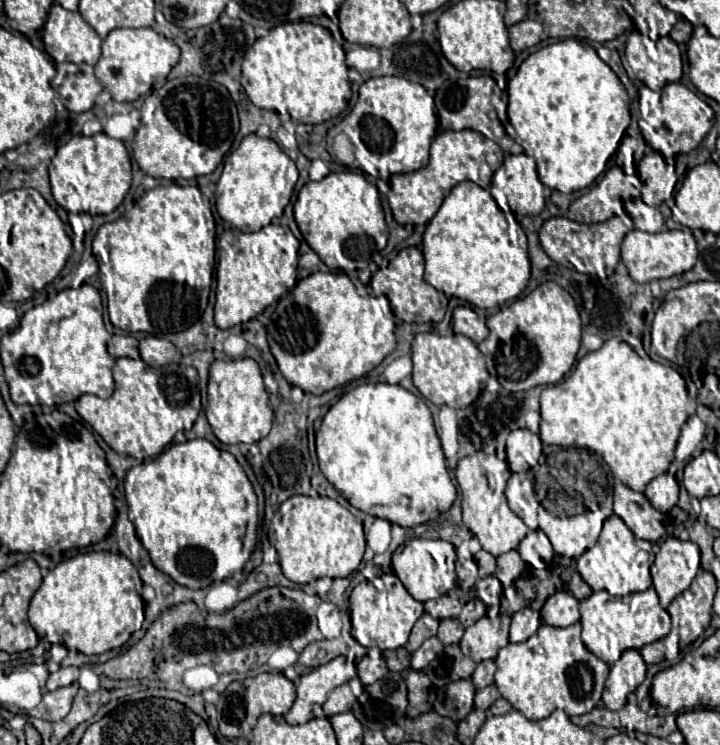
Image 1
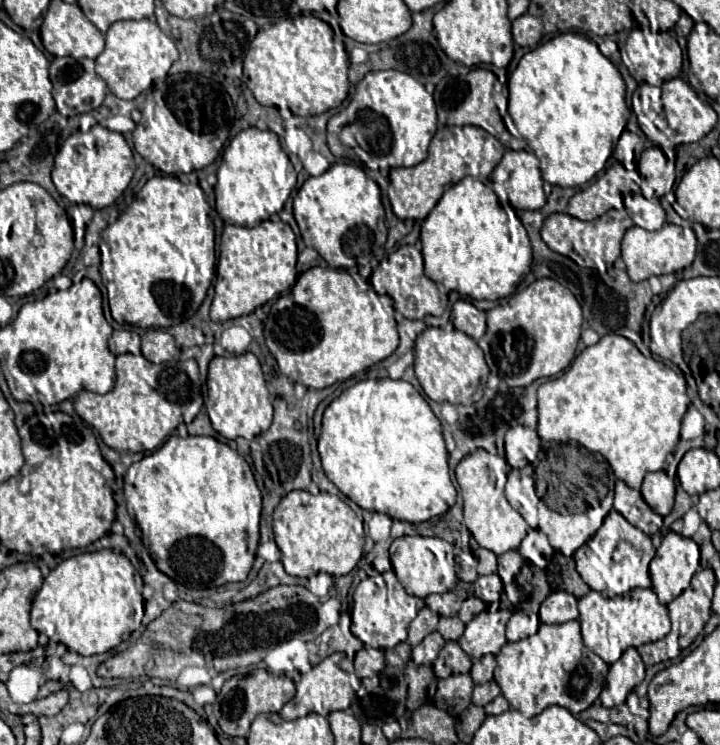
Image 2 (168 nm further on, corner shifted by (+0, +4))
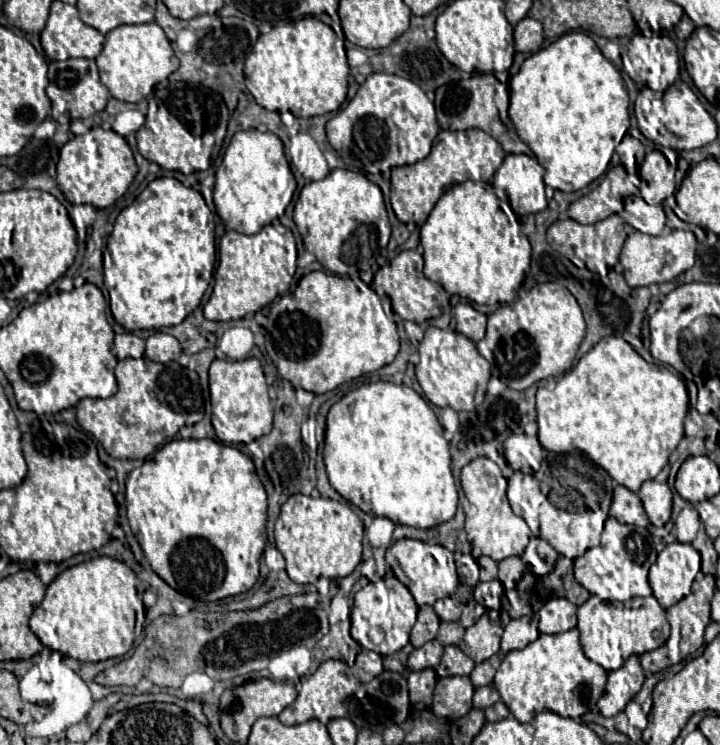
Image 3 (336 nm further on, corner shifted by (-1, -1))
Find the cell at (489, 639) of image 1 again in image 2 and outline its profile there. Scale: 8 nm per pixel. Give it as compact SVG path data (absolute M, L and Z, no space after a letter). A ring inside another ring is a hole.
M487 607L465 626L463 636L457 640L459 646L475 660L485 654L497 654L507 642L505 626L509 616L509 610L488 610Z

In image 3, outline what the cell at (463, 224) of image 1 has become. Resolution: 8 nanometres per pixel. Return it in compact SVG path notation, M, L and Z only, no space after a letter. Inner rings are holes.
M466 181L450 187L436 203L420 229L420 245L424 249L424 275L440 283L450 295L460 295L480 305L510 303L518 295L518 287L530 267L530 243L520 231L512 231L508 217L500 209L493 187L485 182Z

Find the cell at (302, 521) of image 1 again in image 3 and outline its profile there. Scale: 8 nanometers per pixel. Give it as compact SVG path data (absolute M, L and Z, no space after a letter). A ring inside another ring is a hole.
M302 493L292 495L282 505L280 517L274 528L275 545L286 559L286 573L296 583L316 583L318 577L328 577L328 579L348 577L356 569L356 565L362 561L362 535L364 535L364 525L360 517L352 511L350 503L340 503L334 499L324 499L324 497L314 499Z

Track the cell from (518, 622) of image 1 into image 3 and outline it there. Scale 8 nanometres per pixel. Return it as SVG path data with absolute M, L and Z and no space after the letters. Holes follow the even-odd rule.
M536 617L512 619L508 623L508 627L504 629L504 635L502 635L502 651L508 653L508 651L524 649L528 643L536 641L539 635Z

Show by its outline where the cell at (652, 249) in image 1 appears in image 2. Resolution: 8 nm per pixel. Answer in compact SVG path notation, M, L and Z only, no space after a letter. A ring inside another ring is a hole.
M665 224L661 230L649 232L639 226L633 226L623 236L621 258L625 260L629 278L633 282L641 282L641 280L647 280L649 276L671 274L671 272L679 272L679 270L691 266L691 262L695 258L695 248L697 248L697 238L691 228Z

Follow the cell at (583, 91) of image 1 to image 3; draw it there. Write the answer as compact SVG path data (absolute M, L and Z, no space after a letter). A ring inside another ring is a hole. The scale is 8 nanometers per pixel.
M572 31L558 41L532 53L508 82L508 114L520 139L532 149L538 163L546 169L544 183L558 191L580 191L606 173L616 145L628 131L628 89L620 71L600 53L590 35Z

